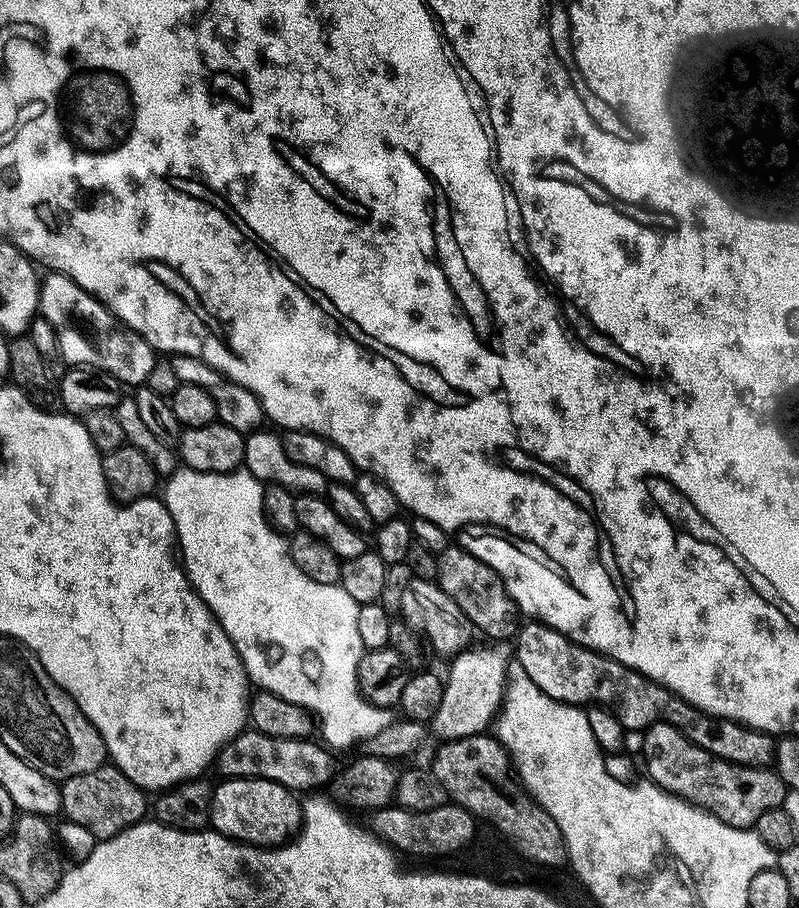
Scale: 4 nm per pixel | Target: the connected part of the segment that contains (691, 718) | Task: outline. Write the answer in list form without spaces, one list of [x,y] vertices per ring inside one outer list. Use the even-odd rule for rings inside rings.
[[[528,622],[515,637],[514,660],[530,674],[530,682],[550,698],[563,704],[599,706],[608,709],[629,733],[643,733],[655,724],[669,724],[681,732],[691,744],[731,764],[747,768],[767,768],[776,759],[776,740],[767,732],[748,728],[737,720],[727,720],[703,712],[681,696],[675,696],[663,684],[643,676],[635,668],[627,668],[617,660],[575,644],[558,630],[539,622]]]

